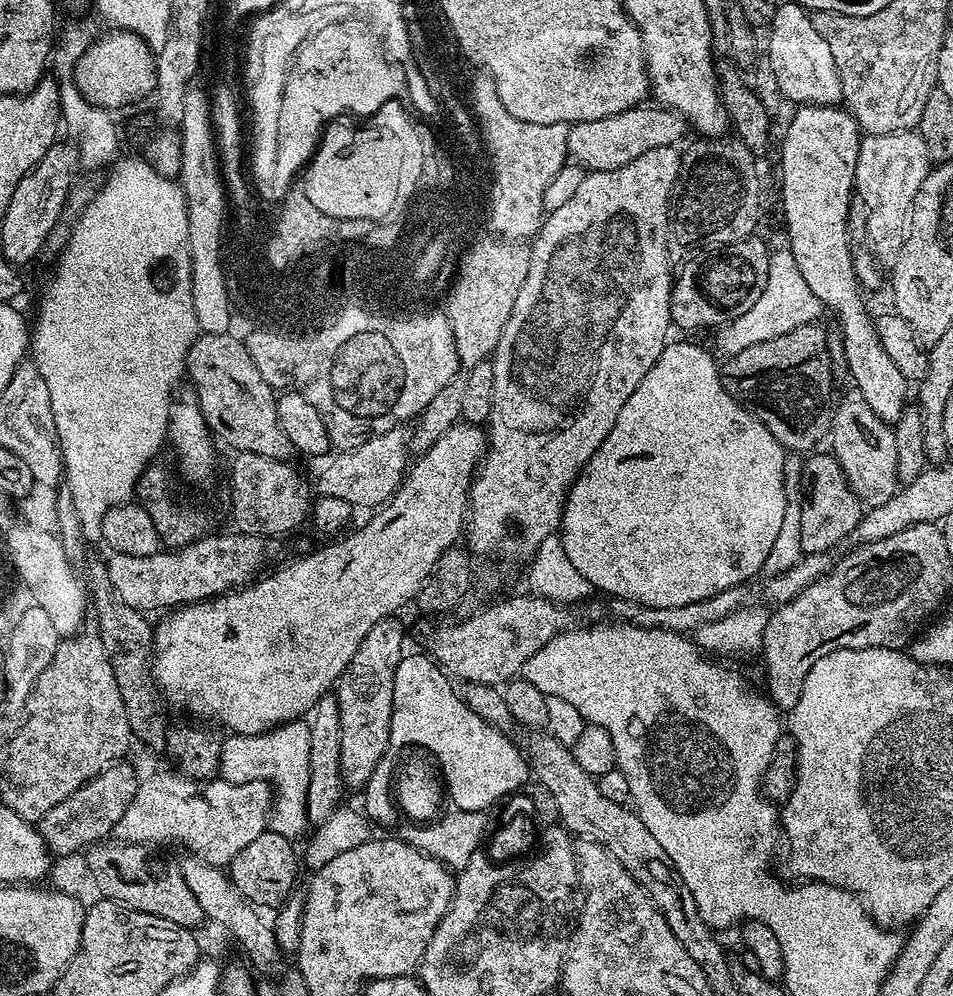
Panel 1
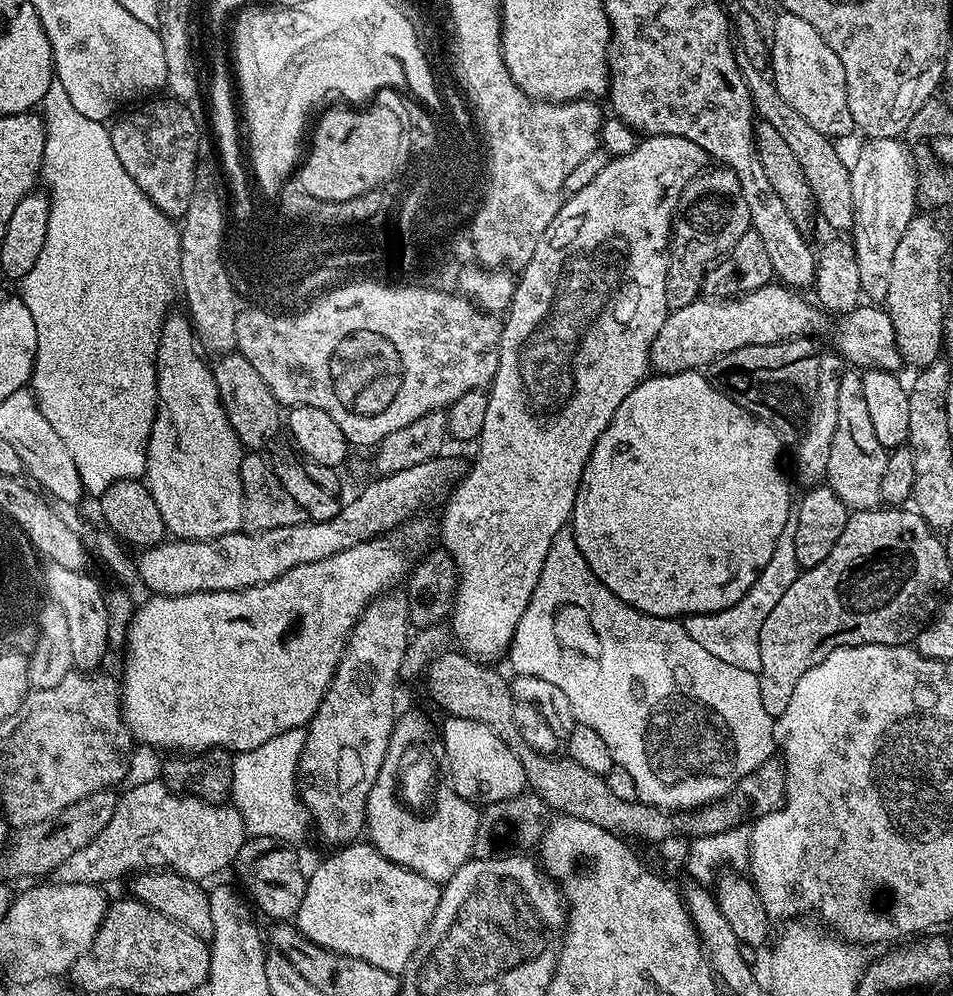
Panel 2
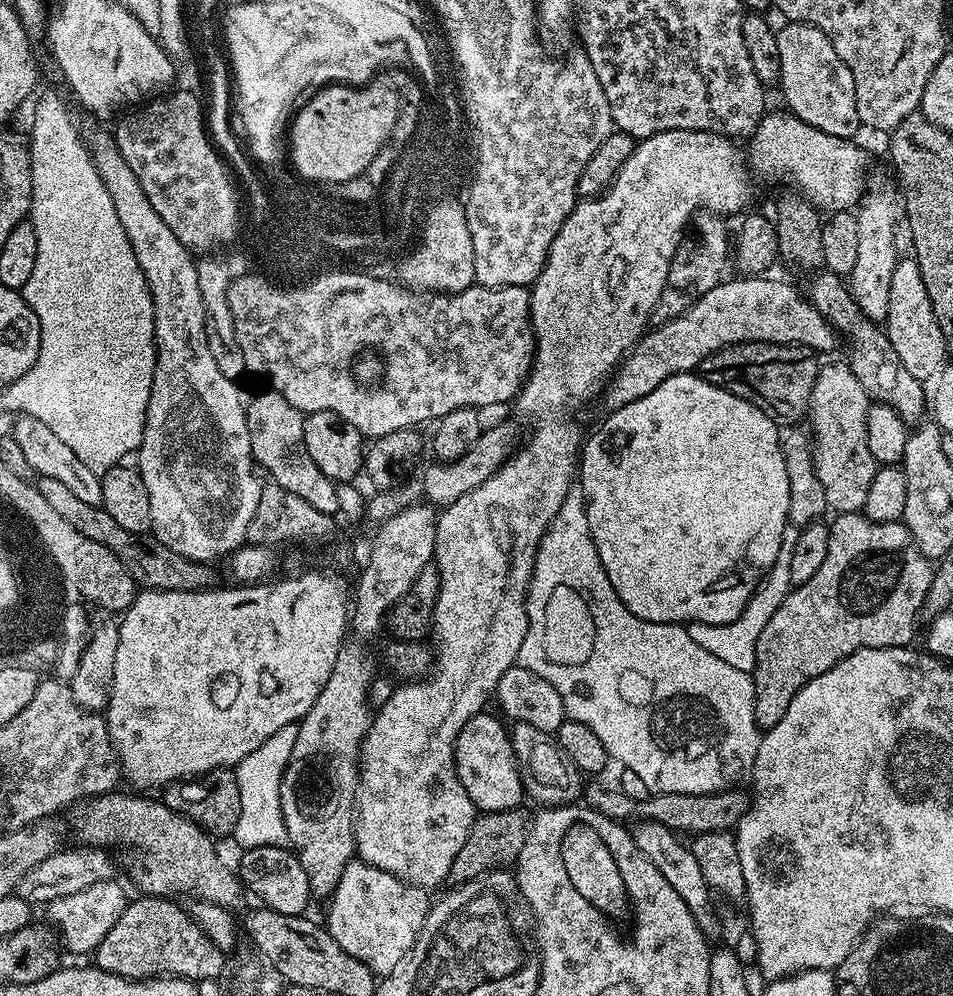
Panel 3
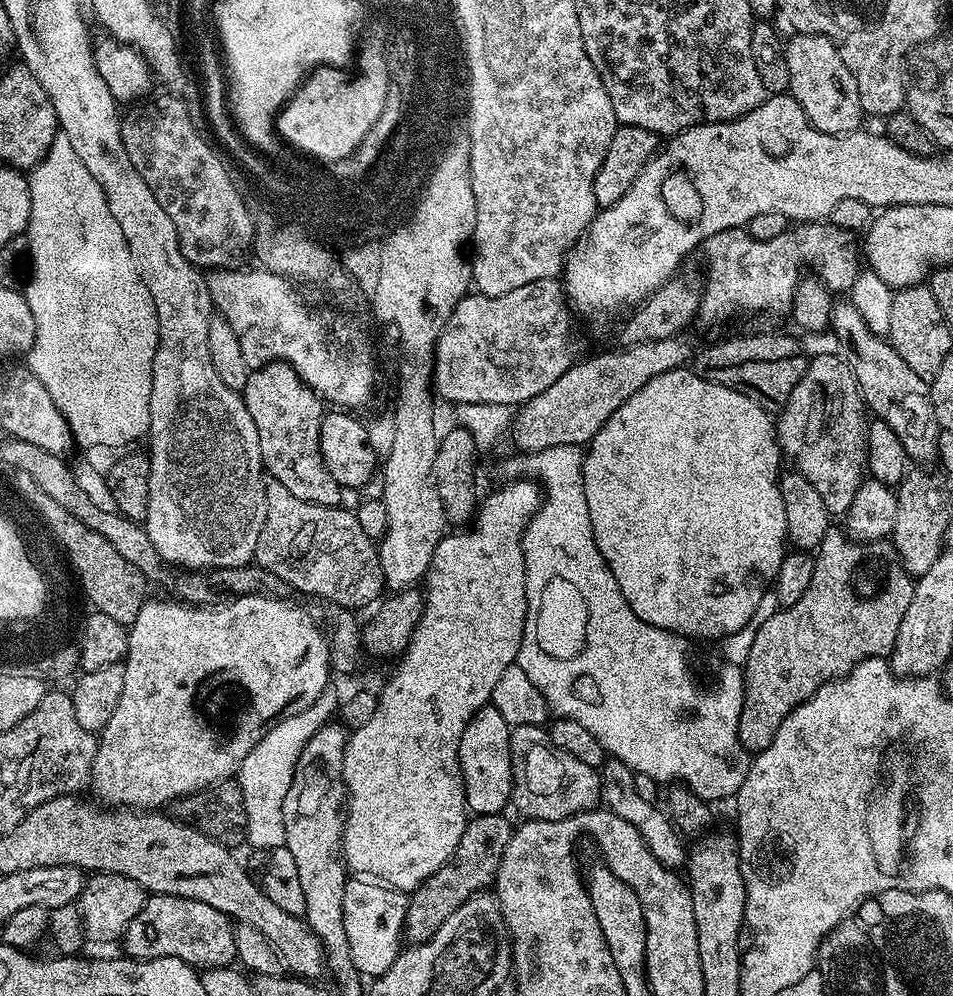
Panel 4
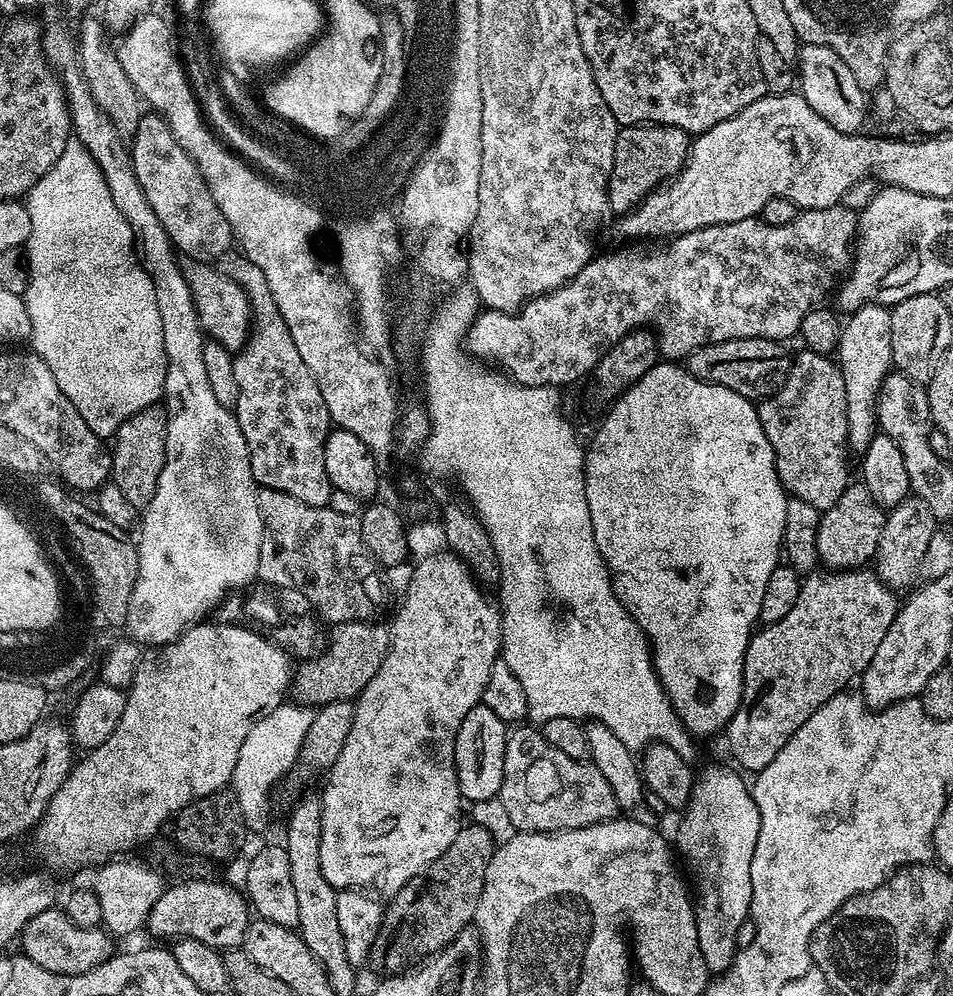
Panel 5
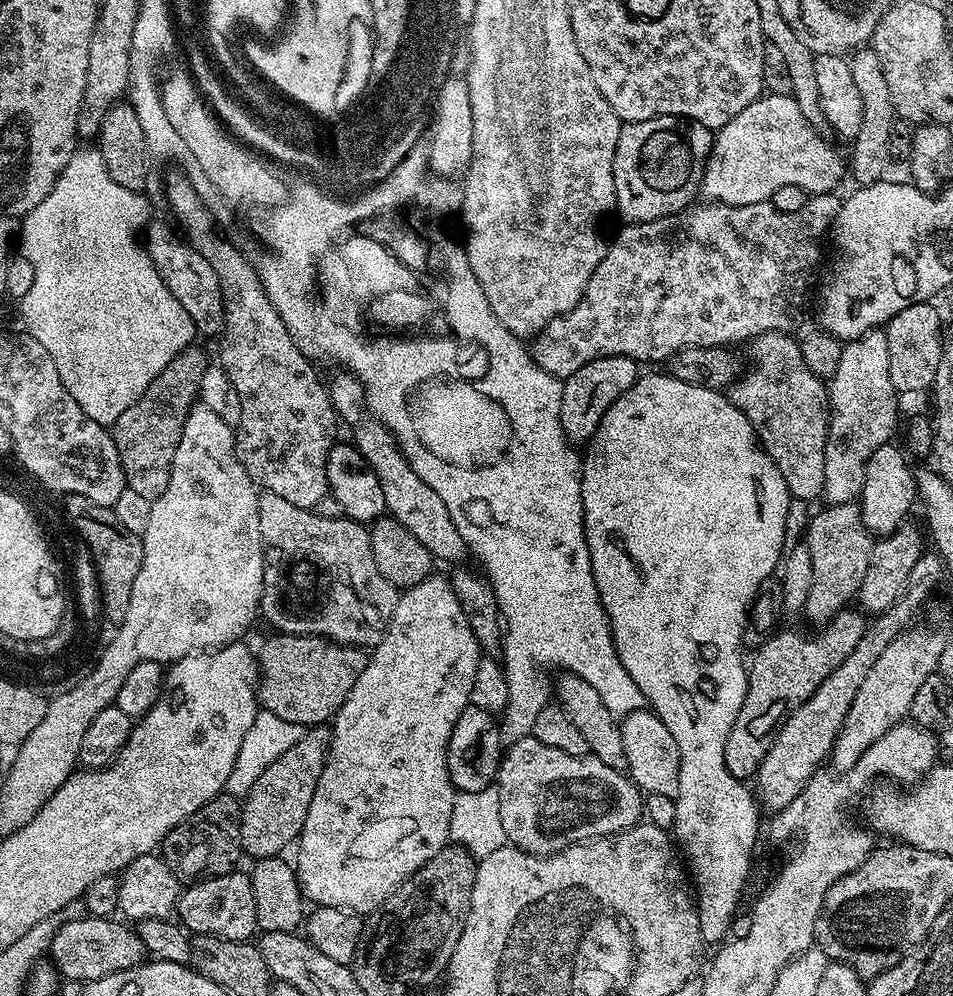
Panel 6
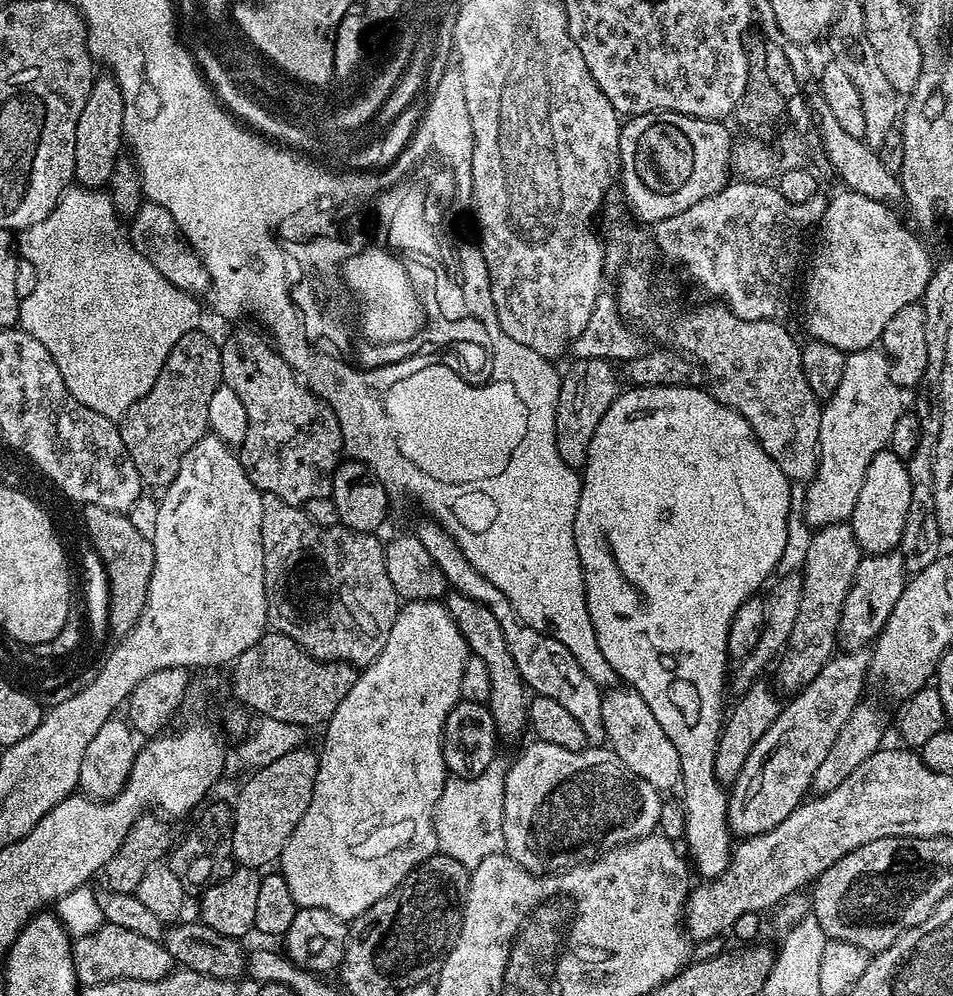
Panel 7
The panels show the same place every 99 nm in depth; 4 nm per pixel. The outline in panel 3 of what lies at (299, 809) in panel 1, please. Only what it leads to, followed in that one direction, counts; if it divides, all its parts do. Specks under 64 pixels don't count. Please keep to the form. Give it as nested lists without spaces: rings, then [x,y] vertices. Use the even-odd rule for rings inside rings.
[[[296,724],[282,726],[278,734],[266,738],[258,750],[246,754],[234,771],[238,782],[238,794],[242,802],[242,810],[238,818],[238,826],[234,840],[241,844],[241,849],[247,850],[258,846],[285,847],[288,844],[286,822],[282,816],[282,798],[280,787],[286,766],[290,762],[290,753],[294,751],[294,742],[298,739]]]

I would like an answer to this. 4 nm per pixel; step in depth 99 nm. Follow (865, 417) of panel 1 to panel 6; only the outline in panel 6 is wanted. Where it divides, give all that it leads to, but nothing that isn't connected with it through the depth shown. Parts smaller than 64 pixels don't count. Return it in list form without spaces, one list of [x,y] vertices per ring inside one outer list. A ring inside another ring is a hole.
[[[767,332],[747,345],[752,369],[730,388],[732,404],[750,422],[766,455],[778,466],[789,497],[820,500],[826,482],[828,390],[825,381],[810,374],[802,362],[799,339],[783,332]]]

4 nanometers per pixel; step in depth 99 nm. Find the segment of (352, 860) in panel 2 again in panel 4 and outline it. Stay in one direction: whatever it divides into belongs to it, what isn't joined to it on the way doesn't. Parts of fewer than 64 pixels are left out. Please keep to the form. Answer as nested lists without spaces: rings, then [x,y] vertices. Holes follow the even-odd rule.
[[[352,878],[345,883],[342,894],[342,923],[346,926],[346,942],[350,946],[350,958],[354,958],[354,966],[360,971],[361,977],[375,978],[386,974],[390,966],[394,966],[396,957],[402,951],[404,935],[404,919],[408,909],[408,896],[368,878]]]

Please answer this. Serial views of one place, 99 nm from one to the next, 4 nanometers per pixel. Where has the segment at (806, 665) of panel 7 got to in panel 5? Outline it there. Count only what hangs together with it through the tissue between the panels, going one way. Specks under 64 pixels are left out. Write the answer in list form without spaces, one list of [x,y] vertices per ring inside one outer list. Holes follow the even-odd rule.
[[[863,482],[849,483],[848,488],[830,506],[830,510],[820,513],[818,522],[818,554],[820,564],[828,570],[865,567],[875,557],[878,538],[882,538],[885,509],[880,507],[872,492]]]

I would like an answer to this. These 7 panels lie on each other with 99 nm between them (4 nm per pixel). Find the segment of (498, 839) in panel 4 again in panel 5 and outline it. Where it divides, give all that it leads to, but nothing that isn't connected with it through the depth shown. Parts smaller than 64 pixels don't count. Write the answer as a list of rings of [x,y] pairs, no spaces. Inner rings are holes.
[[[468,822],[460,829],[460,833],[450,842],[450,846],[419,876],[415,876],[402,890],[387,901],[382,918],[382,926],[378,930],[378,938],[374,938],[371,967],[381,968],[384,974],[399,974],[409,971],[421,962],[440,952],[462,931],[473,923],[478,898],[482,898],[482,886],[486,882],[486,866],[492,857],[494,841],[490,833],[481,825]]]

